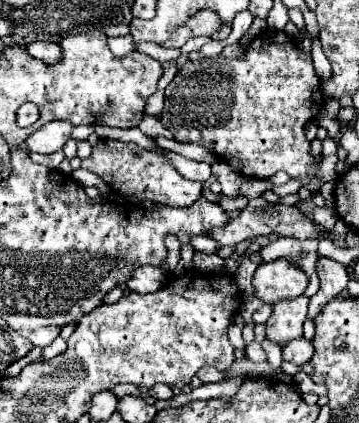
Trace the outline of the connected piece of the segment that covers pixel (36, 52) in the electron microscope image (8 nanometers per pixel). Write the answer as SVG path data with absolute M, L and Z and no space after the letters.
M36 41L28 45L28 53L34 59L40 59L48 65L54 65L62 59L62 47L58 43L44 43L44 41Z

